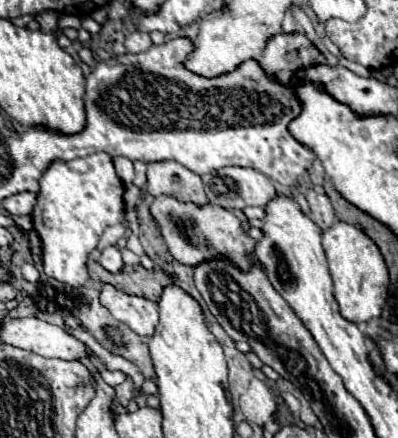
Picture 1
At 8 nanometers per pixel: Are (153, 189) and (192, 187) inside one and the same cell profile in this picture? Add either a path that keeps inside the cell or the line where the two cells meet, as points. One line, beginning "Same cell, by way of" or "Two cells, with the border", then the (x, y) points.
Same cell, by way of (172, 189)

